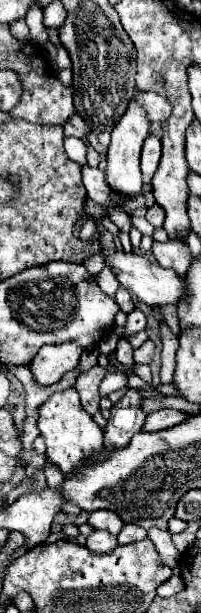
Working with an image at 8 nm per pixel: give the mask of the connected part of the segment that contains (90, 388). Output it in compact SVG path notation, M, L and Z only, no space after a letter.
M96 364L92 370L84 372L78 376L76 380L76 390L80 394L80 400L82 400L82 408L94 416L98 410L100 410L100 394L98 394L98 386L102 382L102 378L108 374L108 372L114 372L116 368L112 364L108 364L106 368Z

